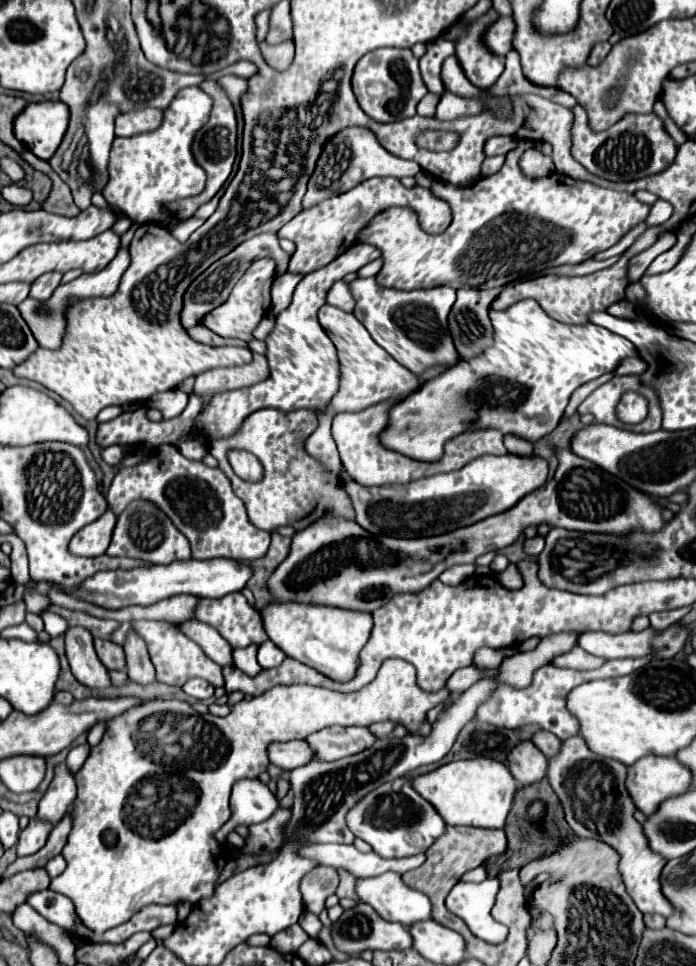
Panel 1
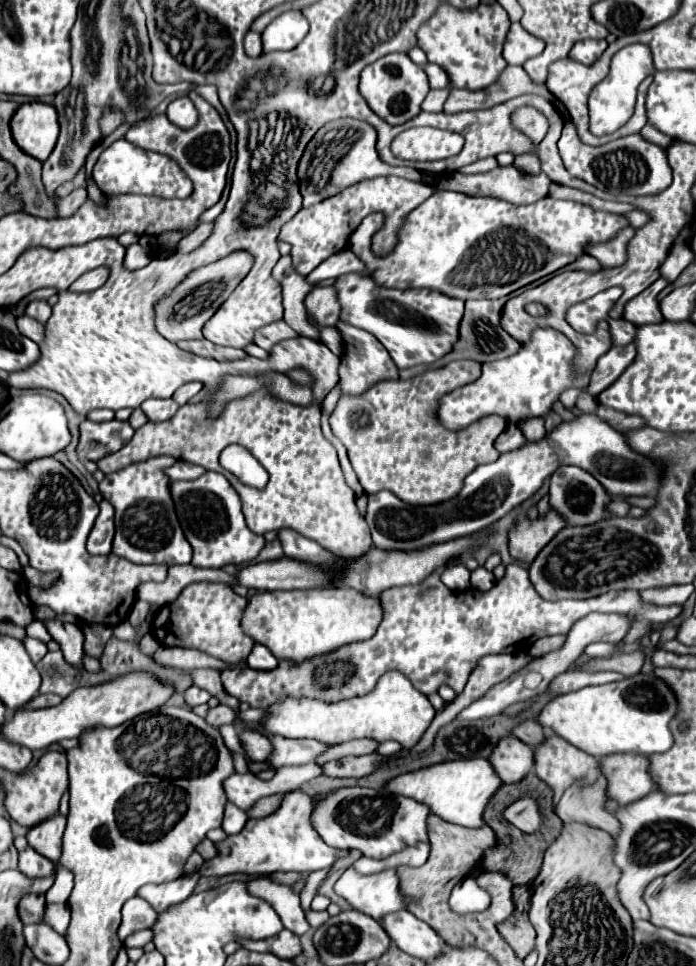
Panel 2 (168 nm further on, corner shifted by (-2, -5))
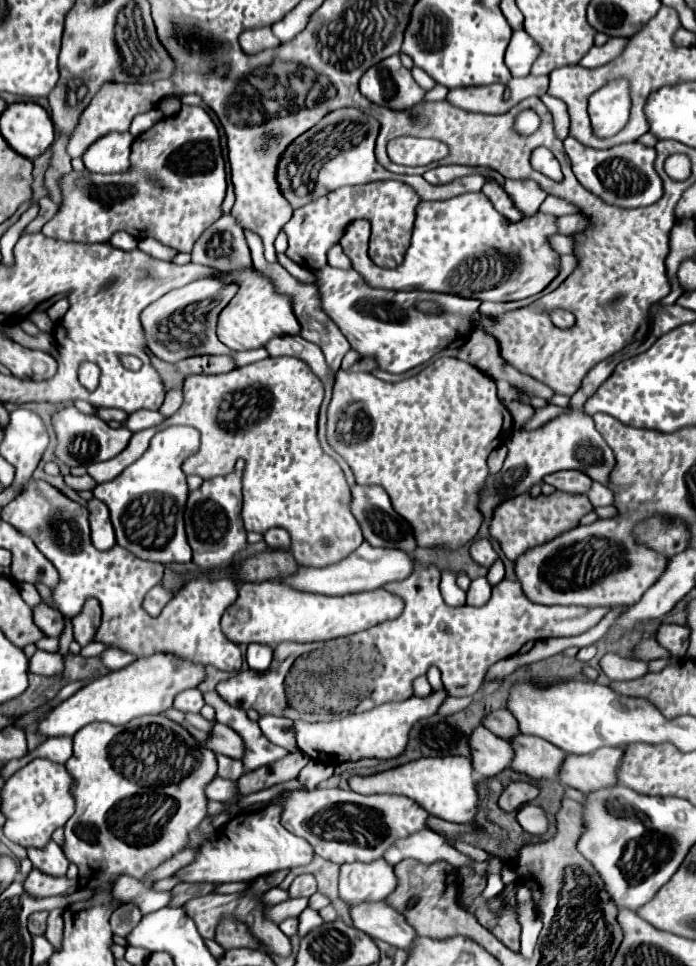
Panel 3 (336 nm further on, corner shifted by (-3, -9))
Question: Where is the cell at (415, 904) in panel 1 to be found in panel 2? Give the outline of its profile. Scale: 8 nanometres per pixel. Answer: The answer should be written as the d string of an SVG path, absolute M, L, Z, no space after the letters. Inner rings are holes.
M349 867L335 883L335 893L345 897L353 909L377 921L389 913L407 909L407 897L399 889L399 877L395 871L359 875Z

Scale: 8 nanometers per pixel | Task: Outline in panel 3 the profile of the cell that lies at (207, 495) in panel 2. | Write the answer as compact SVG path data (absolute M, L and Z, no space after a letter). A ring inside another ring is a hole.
M232 471L226 477L214 477L192 491L186 503L186 535L192 547L192 563L202 569L222 567L246 545L246 529L240 517L242 509L242 475Z

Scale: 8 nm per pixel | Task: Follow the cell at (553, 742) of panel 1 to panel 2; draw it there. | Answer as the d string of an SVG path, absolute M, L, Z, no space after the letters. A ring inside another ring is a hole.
M525 721L519 727L513 729L513 735L517 739L521 739L523 743L527 743L529 747L539 747L545 741L545 731L537 721Z

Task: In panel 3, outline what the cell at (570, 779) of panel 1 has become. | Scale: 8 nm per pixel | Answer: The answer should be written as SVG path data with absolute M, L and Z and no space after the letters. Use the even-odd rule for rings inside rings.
M522 733L510 739L510 743L514 747L514 763L510 765L514 771L526 773L532 779L558 779L558 769L566 757L562 749Z

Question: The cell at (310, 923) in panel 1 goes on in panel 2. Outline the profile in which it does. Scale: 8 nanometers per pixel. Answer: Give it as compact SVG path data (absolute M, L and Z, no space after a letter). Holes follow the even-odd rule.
M255 879L249 883L251 891L263 899L269 899L273 903L273 909L281 915L281 921L285 923L285 929L293 929L297 935L303 935L311 929L305 911L299 905L297 893L291 891L291 887L273 883L271 879Z

